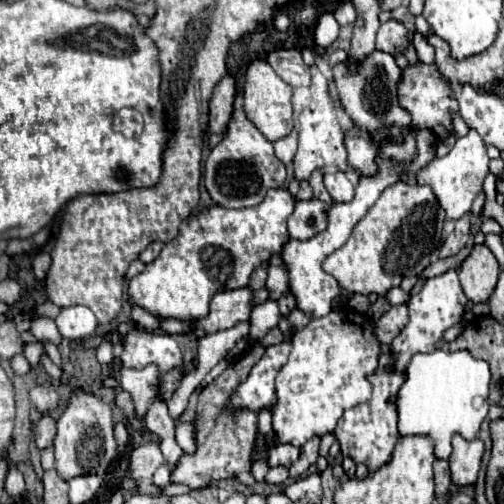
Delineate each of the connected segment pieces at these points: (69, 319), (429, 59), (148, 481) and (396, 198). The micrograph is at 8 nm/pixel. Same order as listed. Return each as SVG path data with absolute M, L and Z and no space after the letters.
M73 305L73 307L61 309L55 323L59 327L59 333L71 341L87 339L89 335L93 335L93 331L97 327L95 315L91 313L91 309L87 309L83 305Z
M415 33L415 37L413 37L413 45L415 45L417 57L419 57L421 63L425 63L425 65L433 63L433 59L435 59L435 49L431 49L431 45L427 45L427 41L423 39L421 33Z
M155 441L143 443L131 453L129 469L131 469L131 475L135 479L137 493L155 493L155 495L159 495L159 491L153 491L153 479L151 477L153 477L153 471L157 467L165 465L165 463L167 461L161 453L161 447Z
M399 181L381 193L367 215L355 225L349 241L325 259L323 269L351 293L385 295L391 287L399 287L403 271L405 275L413 273L419 259L423 255L431 255L431 251L437 249L439 237L443 233L443 223L445 211L429 185L411 185Z

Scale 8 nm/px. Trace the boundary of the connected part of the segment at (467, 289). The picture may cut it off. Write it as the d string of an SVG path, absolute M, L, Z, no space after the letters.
M473 245L471 253L459 267L459 279L463 293L473 303L485 303L491 295L491 289L495 289L495 281L499 277L499 263L495 255L489 251L489 247Z

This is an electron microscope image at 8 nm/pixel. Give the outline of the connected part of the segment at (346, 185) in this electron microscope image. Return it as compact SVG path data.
M343 171L337 173L325 173L325 187L329 191L329 195L333 197L333 201L351 201L355 187L351 185L351 181L347 179L347 175Z

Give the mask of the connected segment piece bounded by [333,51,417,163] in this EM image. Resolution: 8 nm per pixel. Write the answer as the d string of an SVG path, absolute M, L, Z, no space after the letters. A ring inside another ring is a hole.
M373 51L355 69L349 67L349 61L335 65L333 77L337 83L339 103L343 105L343 111L349 115L349 119L357 125L357 129L369 135L369 139L379 147L381 155L397 159L399 163L411 163L417 155L417 147L415 137L411 133L411 115L399 105L397 99L397 83L401 79L401 69L395 63L395 57L383 51ZM393 127L401 129L401 143L391 135Z

